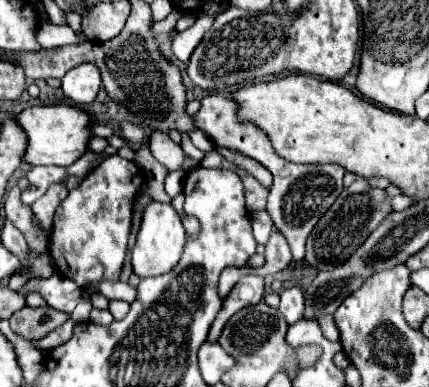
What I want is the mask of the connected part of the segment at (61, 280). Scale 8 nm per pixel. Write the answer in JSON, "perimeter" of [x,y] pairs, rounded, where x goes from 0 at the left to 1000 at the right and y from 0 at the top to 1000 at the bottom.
{"perimeter":[[[135,703],[112,724],[65,724],[65,734],[42,755],[61,760],[65,749],[89,749],[121,796],[140,796],[145,806],[168,806],[191,770],[191,744],[154,713],[140,713]]]}

